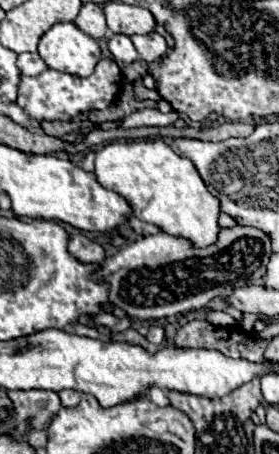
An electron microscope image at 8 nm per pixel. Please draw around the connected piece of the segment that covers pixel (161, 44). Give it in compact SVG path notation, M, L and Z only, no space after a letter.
M151 31L147 35L133 35L131 41L133 41L139 57L143 61L147 61L147 63L161 59L165 55L165 51L167 51L167 43L157 31Z

